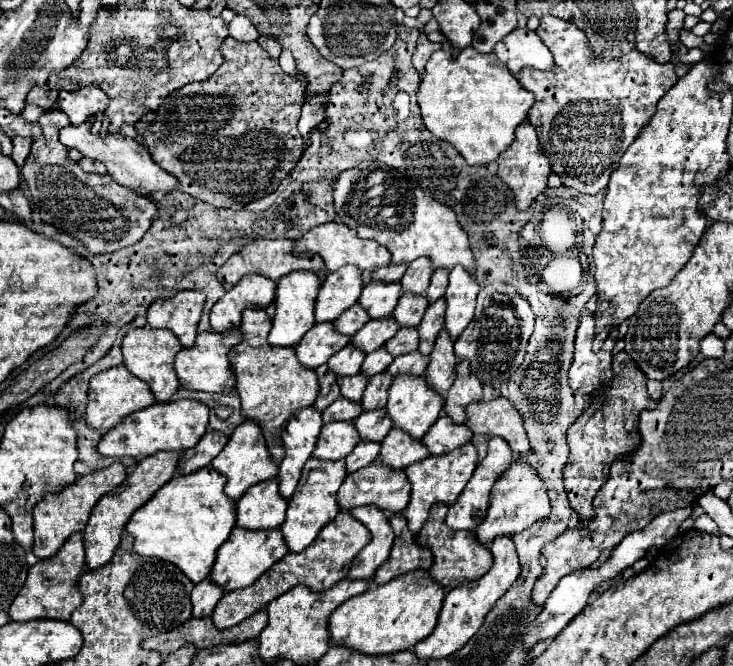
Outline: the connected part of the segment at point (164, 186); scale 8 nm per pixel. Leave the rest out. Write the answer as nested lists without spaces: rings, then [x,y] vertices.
[[[85,121],[83,125],[75,127],[75,125],[69,125],[69,127],[63,127],[61,129],[61,143],[65,147],[73,147],[77,151],[83,153],[83,157],[87,159],[93,159],[93,161],[101,161],[107,171],[109,171],[109,177],[121,185],[121,187],[127,187],[131,191],[139,191],[139,189],[145,189],[145,191],[175,191],[179,189],[179,181],[177,177],[173,177],[171,173],[163,171],[151,157],[149,157],[149,151],[139,145],[135,139],[131,137],[123,137],[121,133],[119,135],[93,135],[91,133],[91,125],[89,121]]]

